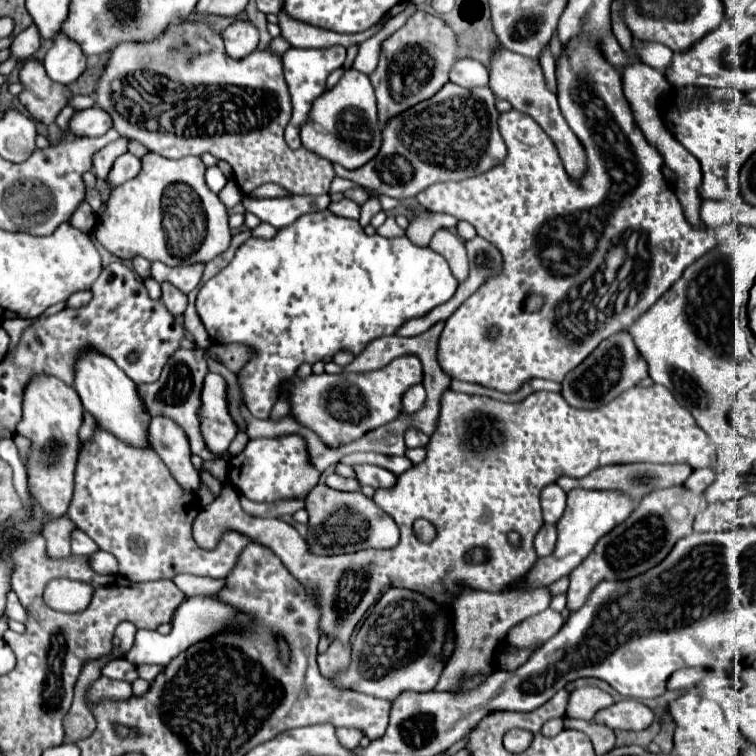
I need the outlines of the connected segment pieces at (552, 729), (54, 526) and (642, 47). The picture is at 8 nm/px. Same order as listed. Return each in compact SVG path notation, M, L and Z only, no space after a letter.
M549 719L543 727L541 727L541 735L545 737L555 737L557 733L563 731L563 719Z
M69 517L51 519L45 523L43 537L47 539L49 557L69 557L71 555L71 533L77 525Z
M635 41L633 49L637 51L637 55L644 63L659 69L659 71L663 71L671 63L671 57L673 57L673 51L661 43L639 43L639 41Z

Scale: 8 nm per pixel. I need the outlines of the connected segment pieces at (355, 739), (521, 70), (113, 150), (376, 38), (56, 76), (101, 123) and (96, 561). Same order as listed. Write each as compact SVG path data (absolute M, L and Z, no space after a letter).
M339 727L339 729L337 729L337 737L339 737L339 743L341 743L343 747L347 747L347 749L359 747L359 741L363 739L361 731L357 731L357 729L353 729L353 727Z
M499 49L491 57L491 71L489 73L491 73L489 87L493 89L497 99L507 99L513 105L513 109L531 115L541 125L541 129L553 139L567 175L573 181L579 181L587 171L586 154L583 147L581 147L581 143L577 141L577 137L573 135L573 131L569 129L569 125L561 115L557 96L547 89L541 65L537 61L533 61L533 59L523 57L523 55L511 53L507 49Z
M119 137L117 141L109 143L105 149L101 149L101 151L95 153L95 157L93 157L93 169L95 169L95 173L97 173L97 177L101 181L107 181L107 175L109 175L109 171L113 167L113 161L119 155L127 153L127 143L129 143L129 139Z
M409 1L409 3L407 3L407 9L405 9L403 13L399 13L399 15L393 17L393 19L389 19L389 21L387 21L387 23L371 37L371 39L363 41L363 43L359 45L359 51L357 51L353 69L363 71L363 73L371 73L373 67L377 65L377 61L379 61L381 43L383 43L391 33L395 33L395 31L397 31L397 29L399 29L413 13L415 13L415 5Z
M61 33L55 37L53 47L47 51L43 65L49 79L69 85L85 71L87 57L83 55L79 43L73 43L73 39Z
M99 107L79 111L69 123L69 129L79 137L99 137L105 131L109 131L111 127L113 127L111 117L107 115L107 111Z
M97 551L91 555L91 567L101 575L115 575L119 569L117 559L109 553L103 553L103 551Z

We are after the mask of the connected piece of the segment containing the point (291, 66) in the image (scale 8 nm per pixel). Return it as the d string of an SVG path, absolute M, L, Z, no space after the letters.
M327 47L327 49L289 49L283 55L283 69L285 69L285 81L291 93L291 101L293 101L293 117L285 129L285 141L291 149L299 149L301 147L301 137L299 131L301 127L309 121L309 111L313 101L325 91L325 81L327 77L339 69L345 61L345 47Z

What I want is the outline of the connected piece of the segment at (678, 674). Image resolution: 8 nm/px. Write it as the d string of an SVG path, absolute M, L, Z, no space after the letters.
M689 667L689 669L679 669L671 675L667 689L689 689L695 687L705 675L703 667Z

